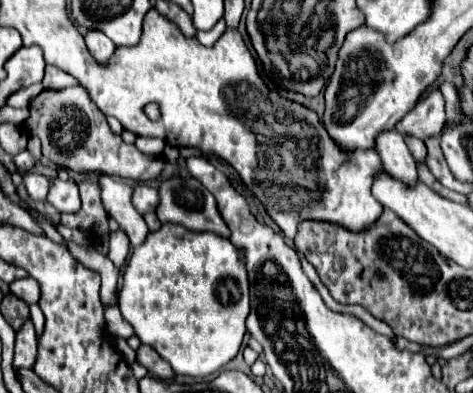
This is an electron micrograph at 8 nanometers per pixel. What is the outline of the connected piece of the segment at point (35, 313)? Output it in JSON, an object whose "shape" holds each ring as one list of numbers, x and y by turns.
{"shape":[[38,303,30,305,30,319,32,319,34,327,36,327,36,337,40,337,42,331,44,331,44,315,42,315,42,309,40,309]]}

